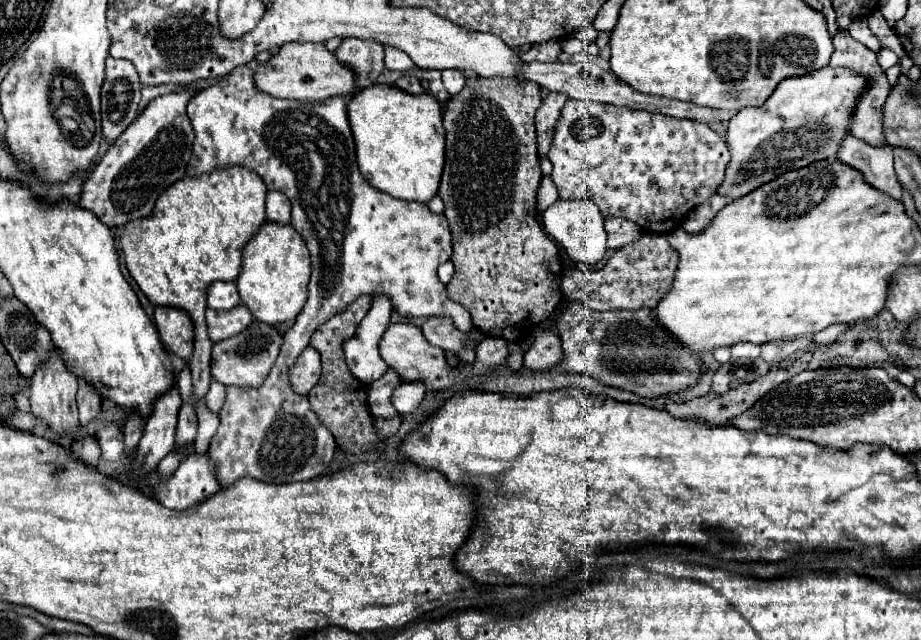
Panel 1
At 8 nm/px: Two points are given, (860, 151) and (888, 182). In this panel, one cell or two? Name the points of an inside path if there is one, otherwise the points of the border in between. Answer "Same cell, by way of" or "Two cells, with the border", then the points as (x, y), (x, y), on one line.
Same cell, by way of (875, 158)

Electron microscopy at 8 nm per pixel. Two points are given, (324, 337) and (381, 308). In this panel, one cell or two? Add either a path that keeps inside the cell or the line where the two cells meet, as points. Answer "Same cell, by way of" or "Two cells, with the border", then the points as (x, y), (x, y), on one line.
Two cells, with the border (359, 381), (354, 379), (354, 376), (346, 367), (342, 343), (347, 338), (353, 336), (359, 322), (367, 315), (372, 304), (372, 297)

